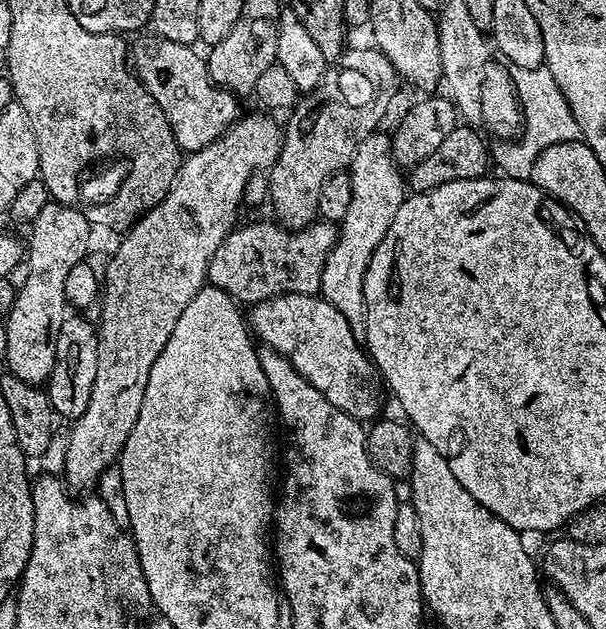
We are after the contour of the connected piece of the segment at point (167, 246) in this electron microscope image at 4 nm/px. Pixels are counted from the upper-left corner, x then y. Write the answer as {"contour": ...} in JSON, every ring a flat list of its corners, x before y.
{"contour":[[244,114,217,141,190,152,180,162,179,172,167,196,154,209,145,212,131,226,131,230,120,238,123,240,120,241,119,248,112,255,109,255,107,259,107,270,101,279,101,306,98,308,98,311,100,310,99,319,97,318,97,330,99,332,97,378,93,380,93,393,89,393,89,406,85,408,85,413,81,413,81,417,70,424,71,432,67,435,67,448,63,451,63,472,61,472,61,475,68,488,74,489,76,492,83,493,88,489,94,488,98,484,99,478,102,477,103,472,109,470,110,467,116,466,119,454,123,452,123,446,129,437,129,433,133,433,133,425,137,425,137,413,141,413,141,401,145,401,145,385,151,383,149,381,149,369,153,369,153,361,157,361,157,357,161,357,161,349,165,349,165,341,169,341,169,336,172,335,182,311,185,310,185,305,189,305,189,301,193,301,193,297,197,297,197,293,207,283,207,266,217,251,217,245,221,245,221,241,225,241,225,237,236,226,237,220,235,218,239,215,239,206,243,203,243,194,247,191,247,182,254,177,255,171,266,172,277,161,279,150,283,144,283,127,280,124,275,124,271,120,274,118,270,114,259,114,263,115]]}

